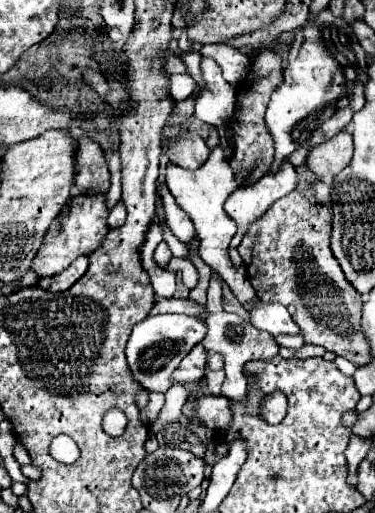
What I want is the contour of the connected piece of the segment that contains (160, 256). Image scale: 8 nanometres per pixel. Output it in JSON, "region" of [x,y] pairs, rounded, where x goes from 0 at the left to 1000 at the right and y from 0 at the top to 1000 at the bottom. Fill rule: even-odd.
{"region":[[[424,474],[419,478],[419,485],[413,485],[413,513],[424,517],[424,520],[440,520],[445,517],[445,509],[456,505],[456,489],[451,489],[451,481],[445,481],[445,474]]]}

